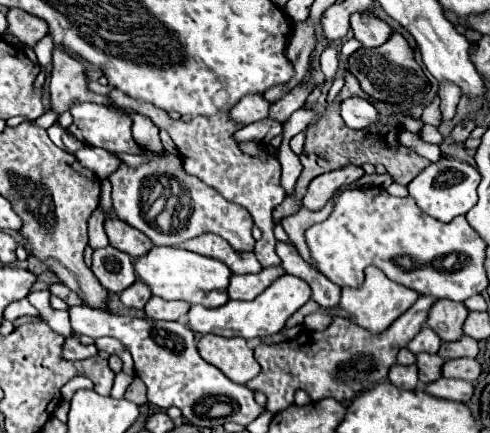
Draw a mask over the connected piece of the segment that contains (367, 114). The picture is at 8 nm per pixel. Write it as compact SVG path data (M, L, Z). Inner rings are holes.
M357 96L345 98L339 102L339 108L341 108L343 122L353 130L363 130L373 122L381 120L381 112L365 98L357 98Z

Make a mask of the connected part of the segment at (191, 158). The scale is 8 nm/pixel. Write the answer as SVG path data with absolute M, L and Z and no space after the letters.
M111 90L109 92L109 100L123 110L133 110L137 114L149 116L153 120L153 124L157 124L159 128L167 130L171 140L175 142L181 158L183 158L183 166L191 176L197 176L199 180L203 180L205 184L209 184L211 188L215 188L217 192L221 192L221 196L225 196L227 200L245 206L253 220L255 226L261 228L263 238L255 244L255 258L261 262L263 268L269 266L279 266L281 260L275 254L275 238L273 238L273 218L271 212L277 204L283 202L285 198L285 190L279 182L281 176L281 166L275 158L267 158L267 156L245 156L241 154L241 150L237 148L237 142L233 140L233 132L239 128L235 126L227 114L217 114L217 116L195 116L191 122L183 122L183 120L171 120L169 114L161 108L155 108L153 104L141 104L139 100L129 100L129 96L125 96L121 90Z

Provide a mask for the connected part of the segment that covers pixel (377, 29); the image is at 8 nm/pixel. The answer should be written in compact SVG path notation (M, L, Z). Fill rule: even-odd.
M353 14L351 30L353 30L353 36L363 46L373 46L373 48L383 44L393 34L393 28L387 22L383 22L377 16L369 16L369 14Z

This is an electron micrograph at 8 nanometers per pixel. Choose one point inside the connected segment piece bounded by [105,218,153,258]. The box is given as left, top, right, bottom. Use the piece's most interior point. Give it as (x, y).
(128, 240)

